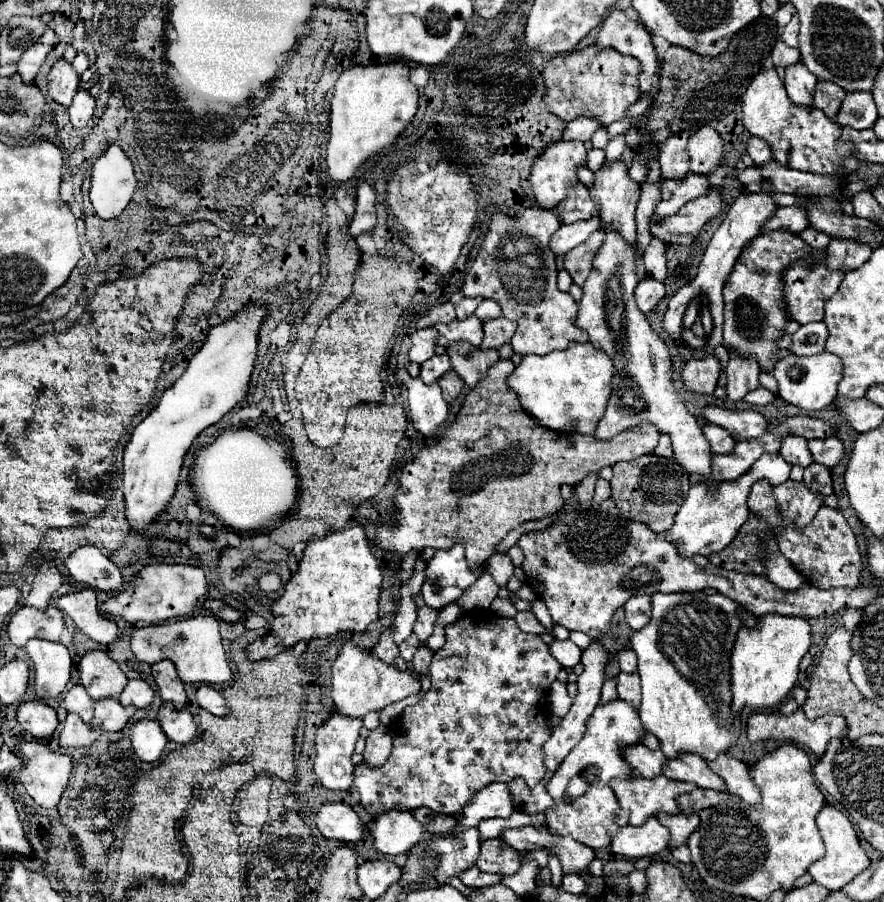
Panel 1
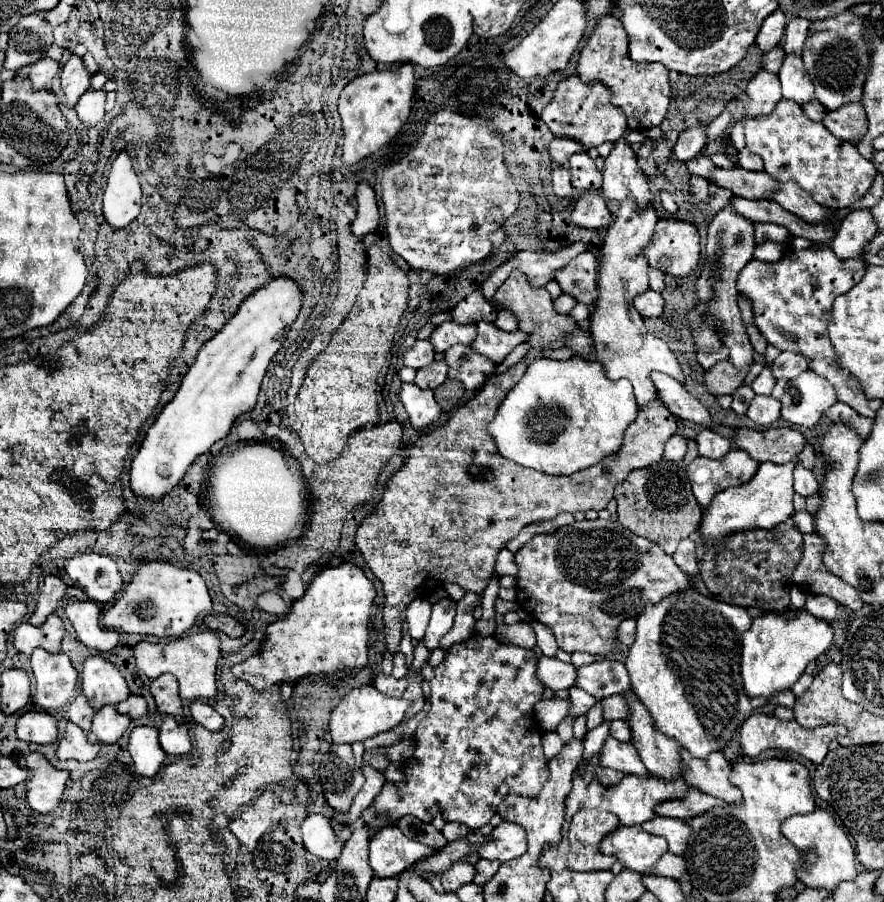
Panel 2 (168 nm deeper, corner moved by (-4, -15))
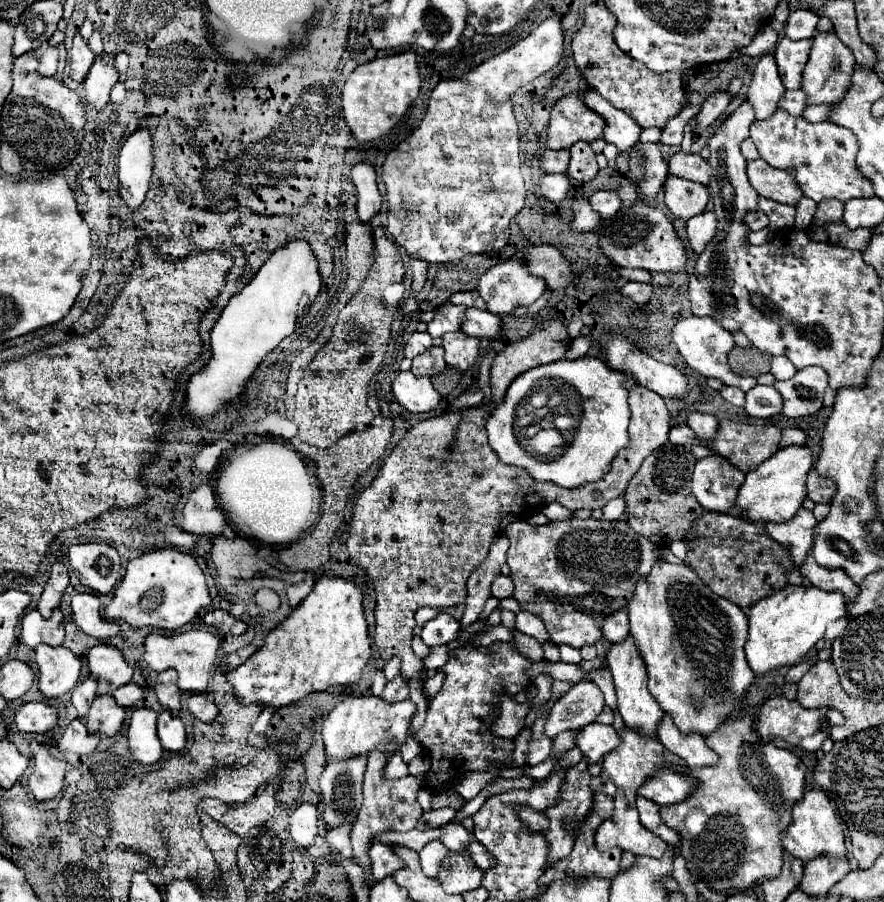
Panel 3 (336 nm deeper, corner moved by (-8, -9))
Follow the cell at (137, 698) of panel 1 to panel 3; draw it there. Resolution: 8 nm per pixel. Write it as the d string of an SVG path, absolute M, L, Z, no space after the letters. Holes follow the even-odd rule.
M127 683L127 685L119 687L119 689L113 693L113 697L115 697L117 705L121 705L121 707L135 707L135 705L141 701L143 691L141 691L141 687L137 687L135 683Z

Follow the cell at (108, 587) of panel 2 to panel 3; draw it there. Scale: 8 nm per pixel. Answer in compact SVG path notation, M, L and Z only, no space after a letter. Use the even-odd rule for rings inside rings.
M101 543L71 545L67 553L69 565L79 573L83 585L91 587L99 595L107 595L119 581L121 561L119 553Z

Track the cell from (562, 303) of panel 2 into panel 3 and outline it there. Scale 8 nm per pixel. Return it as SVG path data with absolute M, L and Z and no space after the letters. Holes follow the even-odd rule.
M467 309L467 319L463 321L461 331L477 339L497 341L503 337L503 321L495 313L481 309Z

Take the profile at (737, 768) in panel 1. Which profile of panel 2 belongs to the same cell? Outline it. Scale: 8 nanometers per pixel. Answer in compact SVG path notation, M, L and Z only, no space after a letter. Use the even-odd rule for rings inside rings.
M679 751L683 779L689 787L697 787L699 791L725 799L727 803L741 803L741 791L731 787L729 783L729 761L721 751L713 751L707 759L695 759L687 755L687 751Z

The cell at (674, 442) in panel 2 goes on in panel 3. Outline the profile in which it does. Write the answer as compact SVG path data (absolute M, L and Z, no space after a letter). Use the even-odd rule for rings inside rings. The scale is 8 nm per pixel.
M677 425L669 431L669 441L673 445L687 445L695 441L695 433L691 433L691 429L687 425Z

